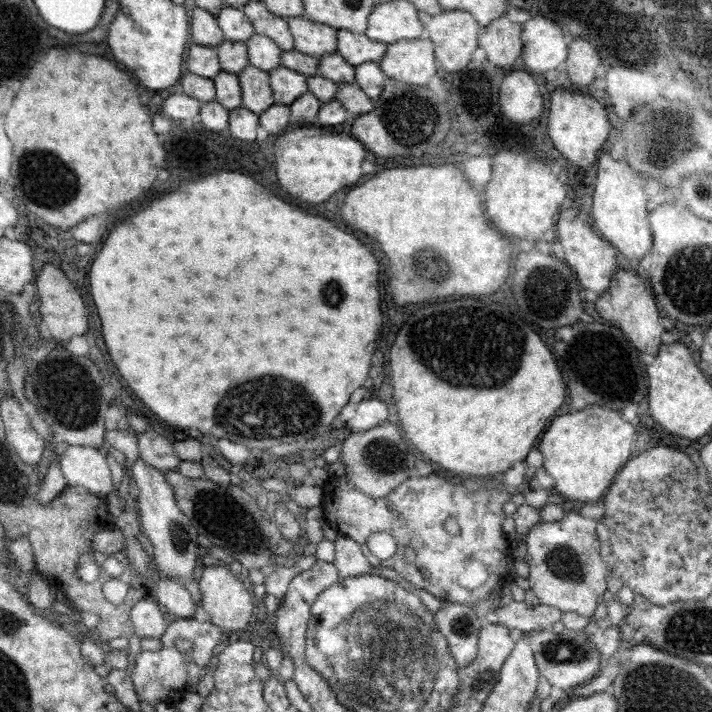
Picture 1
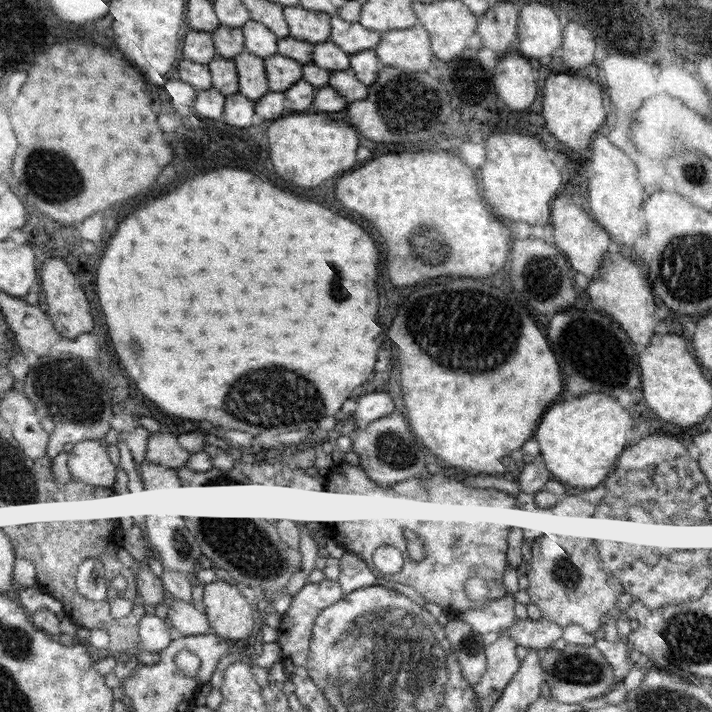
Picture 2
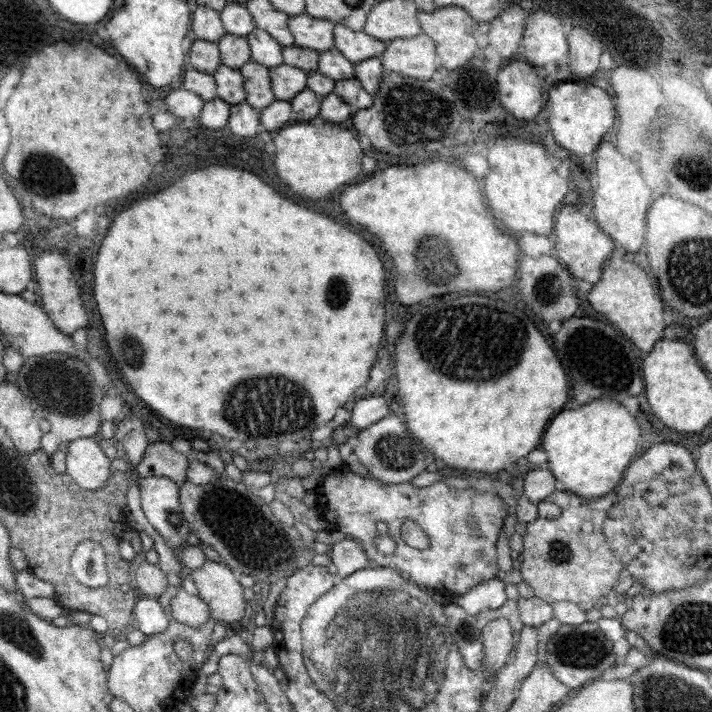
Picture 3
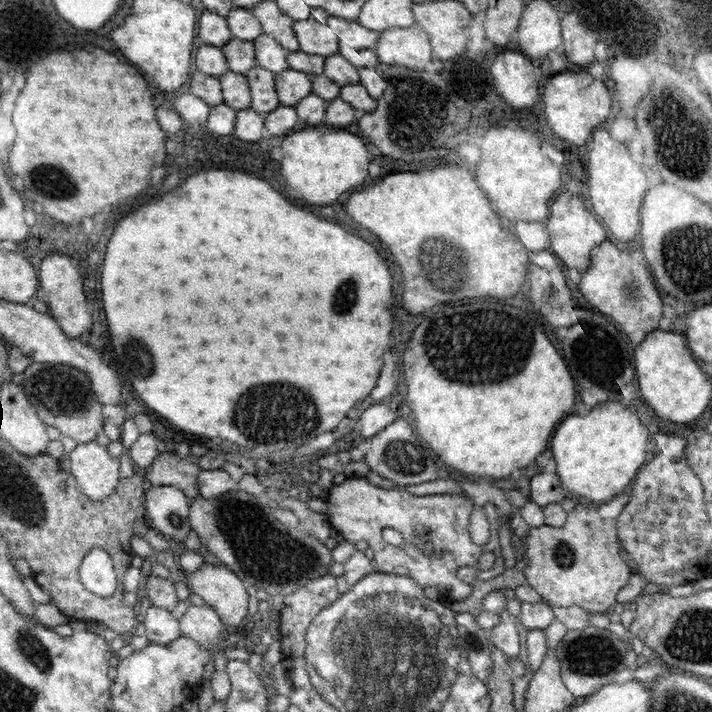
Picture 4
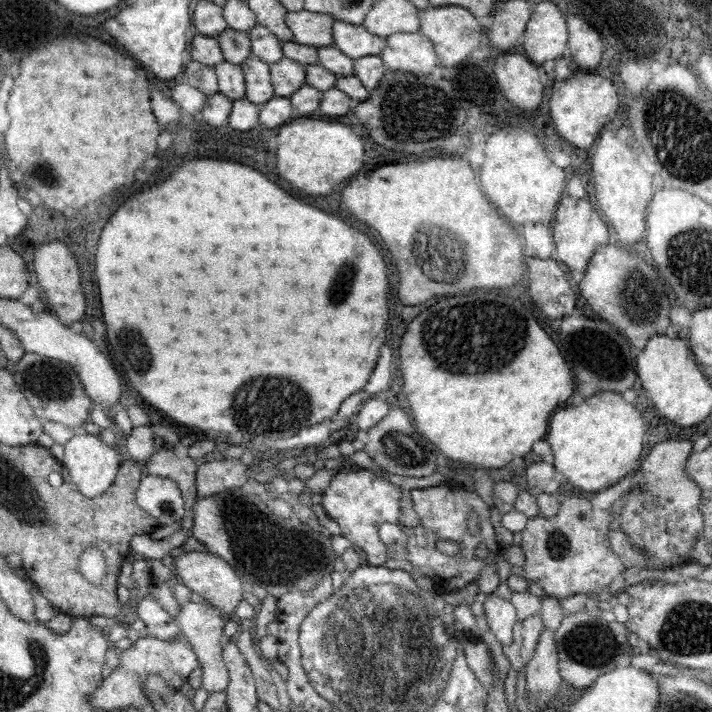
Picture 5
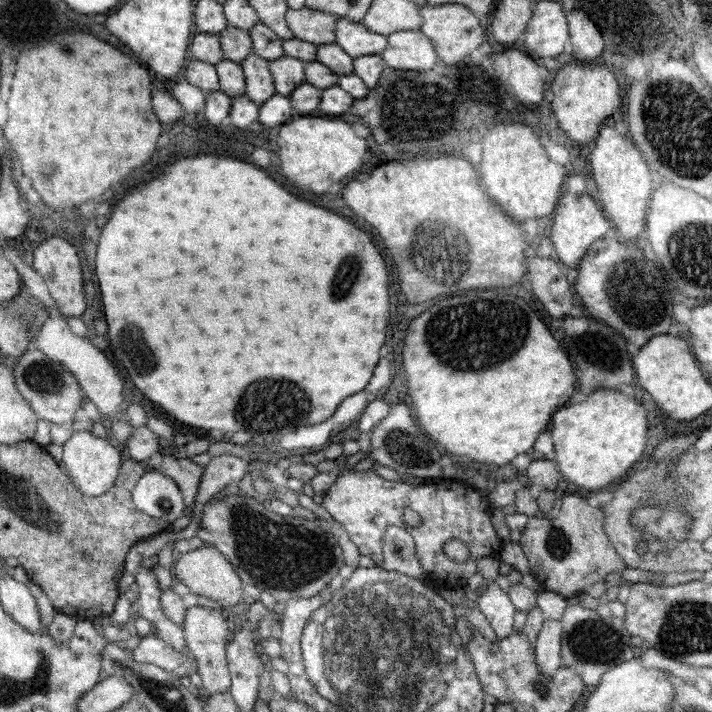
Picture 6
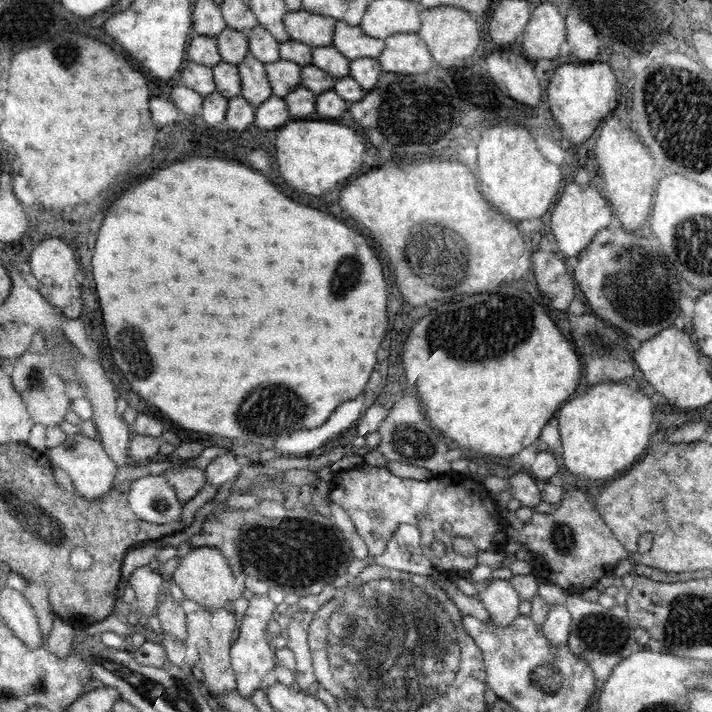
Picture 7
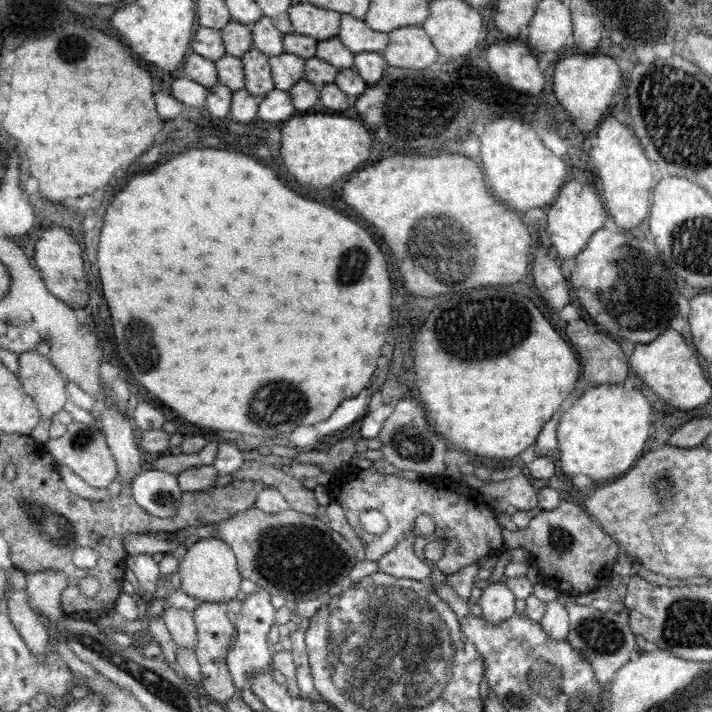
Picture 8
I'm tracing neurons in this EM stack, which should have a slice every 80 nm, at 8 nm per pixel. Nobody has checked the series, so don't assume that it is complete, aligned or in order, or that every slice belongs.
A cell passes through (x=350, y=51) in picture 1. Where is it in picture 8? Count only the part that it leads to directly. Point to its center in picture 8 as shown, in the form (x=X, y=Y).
(x=356, y=35)

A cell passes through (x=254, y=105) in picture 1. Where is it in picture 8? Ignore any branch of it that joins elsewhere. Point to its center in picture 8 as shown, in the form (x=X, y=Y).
(x=258, y=82)

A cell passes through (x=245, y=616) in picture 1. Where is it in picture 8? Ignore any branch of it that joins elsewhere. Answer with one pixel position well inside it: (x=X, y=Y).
(x=210, y=572)

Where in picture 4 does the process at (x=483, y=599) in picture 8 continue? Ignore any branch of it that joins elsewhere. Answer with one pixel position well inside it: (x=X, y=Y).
(x=505, y=637)

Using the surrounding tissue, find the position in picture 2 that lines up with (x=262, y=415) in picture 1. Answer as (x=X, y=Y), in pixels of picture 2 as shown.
(x=267, y=405)

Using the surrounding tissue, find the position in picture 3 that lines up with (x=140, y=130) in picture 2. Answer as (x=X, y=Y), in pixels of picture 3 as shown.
(x=135, y=132)

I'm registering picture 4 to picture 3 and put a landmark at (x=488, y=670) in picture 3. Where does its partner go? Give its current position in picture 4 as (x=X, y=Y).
(x=494, y=677)

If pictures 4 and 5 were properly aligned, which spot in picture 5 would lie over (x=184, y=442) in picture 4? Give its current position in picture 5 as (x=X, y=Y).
(x=178, y=435)

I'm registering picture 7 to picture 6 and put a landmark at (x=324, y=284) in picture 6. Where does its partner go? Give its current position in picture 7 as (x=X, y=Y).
(x=320, y=289)

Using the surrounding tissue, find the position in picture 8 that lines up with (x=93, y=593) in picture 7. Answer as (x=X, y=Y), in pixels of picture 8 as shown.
(x=97, y=588)

